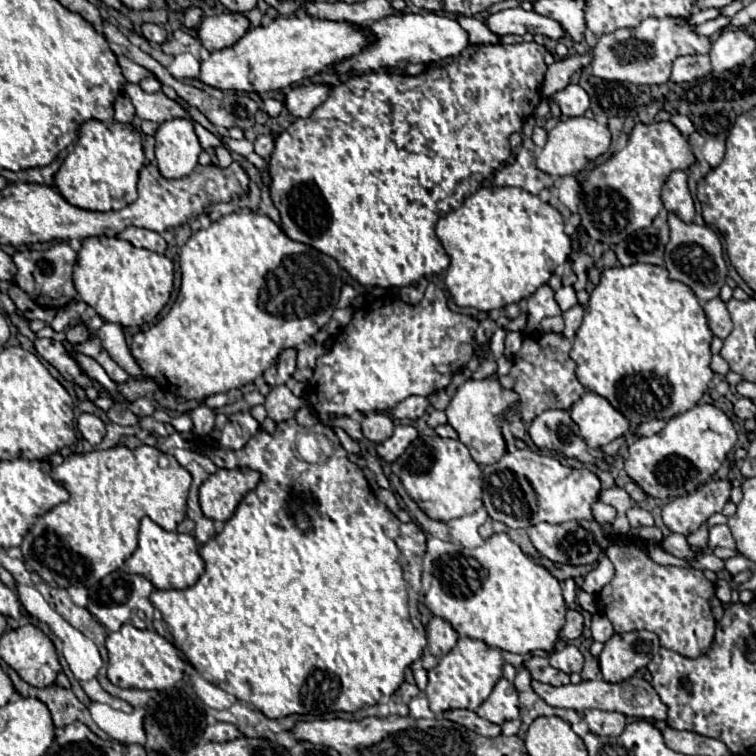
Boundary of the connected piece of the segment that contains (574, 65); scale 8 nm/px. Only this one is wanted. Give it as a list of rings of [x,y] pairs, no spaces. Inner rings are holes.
[[[590,53],[570,57],[570,59],[558,59],[549,65],[542,83],[542,97],[548,98],[557,91],[560,91],[570,83],[572,73],[582,69],[590,63]]]

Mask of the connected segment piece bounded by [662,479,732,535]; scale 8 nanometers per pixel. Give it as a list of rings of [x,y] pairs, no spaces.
[[[712,479],[698,487],[698,491],[676,497],[662,509],[662,519],[672,533],[690,535],[702,523],[708,521],[710,515],[720,513],[722,507],[730,501],[730,481],[728,479]]]

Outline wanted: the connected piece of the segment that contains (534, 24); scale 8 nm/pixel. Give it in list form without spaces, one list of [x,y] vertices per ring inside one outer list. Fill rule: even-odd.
[[[522,7],[504,9],[494,15],[488,15],[488,27],[492,33],[496,33],[500,37],[502,35],[524,35],[524,33],[538,35],[540,33],[544,37],[558,41],[566,35],[566,31],[562,29],[562,25],[558,21],[544,17],[540,13],[534,13],[534,11],[526,11]]]

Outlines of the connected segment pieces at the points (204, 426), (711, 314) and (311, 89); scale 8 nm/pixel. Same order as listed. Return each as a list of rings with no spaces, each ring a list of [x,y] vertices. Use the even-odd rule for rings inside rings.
[[[200,403],[196,409],[190,411],[190,417],[194,421],[194,429],[198,435],[210,435],[214,431],[214,411]]]
[[[716,297],[716,299],[704,303],[704,311],[706,311],[708,325],[710,325],[712,333],[720,339],[726,339],[730,335],[730,329],[734,327],[730,321],[730,313],[726,309],[726,303]]]
[[[302,85],[286,95],[286,109],[296,117],[308,117],[326,97],[330,87],[326,85]]]

